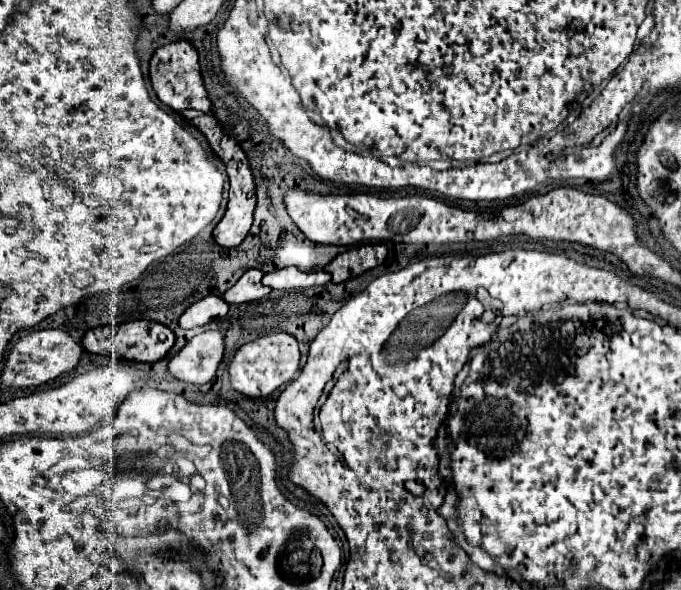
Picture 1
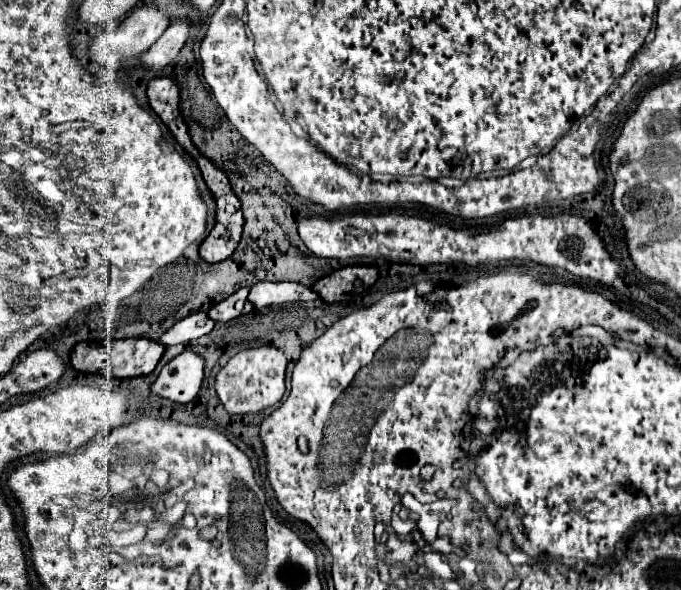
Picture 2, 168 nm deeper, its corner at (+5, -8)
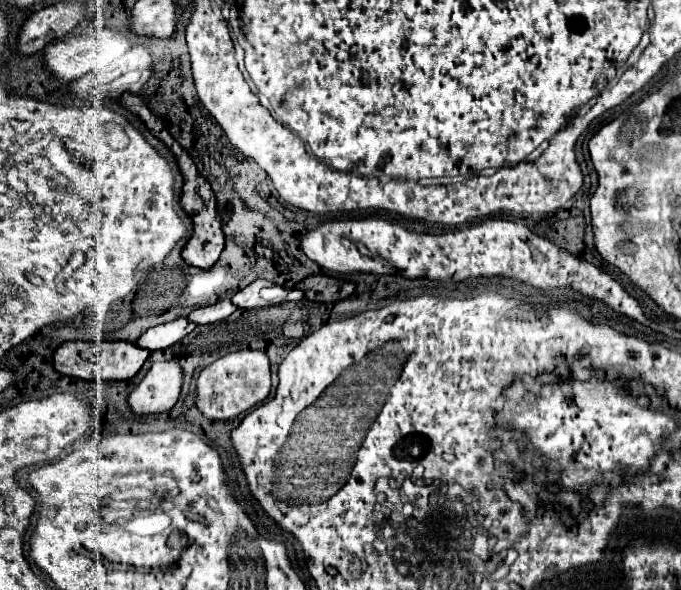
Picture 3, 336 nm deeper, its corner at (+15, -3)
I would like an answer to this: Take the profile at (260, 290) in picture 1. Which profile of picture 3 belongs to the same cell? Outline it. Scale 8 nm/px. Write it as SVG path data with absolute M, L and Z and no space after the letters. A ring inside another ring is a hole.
M221 299L213 305L207 305L207 307L199 307L195 311L189 313L189 321L197 323L197 325L209 325L209 323L217 323L217 321L223 321L227 319L237 307L231 303L231 299Z

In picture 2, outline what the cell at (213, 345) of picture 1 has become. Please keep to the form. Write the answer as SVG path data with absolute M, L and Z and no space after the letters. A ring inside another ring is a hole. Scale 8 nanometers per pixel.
M185 350L169 364L163 366L157 380L151 384L151 392L177 404L191 402L203 382L203 358L193 350Z

